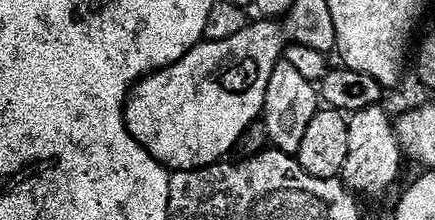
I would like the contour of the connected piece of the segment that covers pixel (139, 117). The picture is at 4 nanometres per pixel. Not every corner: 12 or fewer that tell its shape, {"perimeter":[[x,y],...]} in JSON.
{"perimeter":[[272,18],[201,42],[128,93],[172,172],[221,163],[261,119]]}

